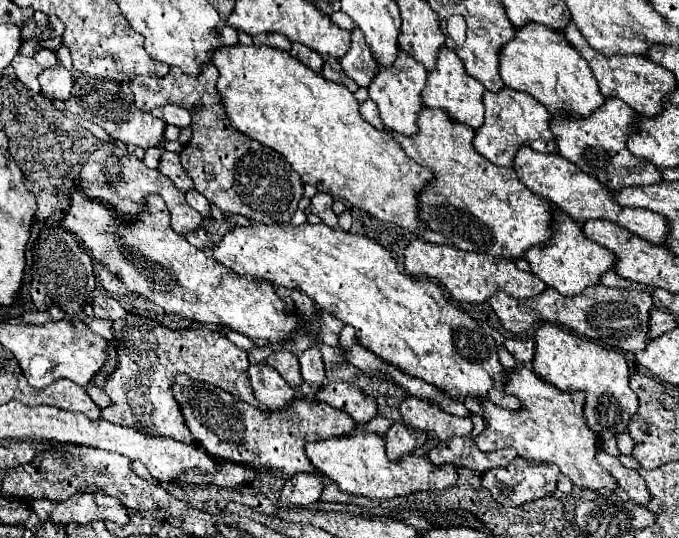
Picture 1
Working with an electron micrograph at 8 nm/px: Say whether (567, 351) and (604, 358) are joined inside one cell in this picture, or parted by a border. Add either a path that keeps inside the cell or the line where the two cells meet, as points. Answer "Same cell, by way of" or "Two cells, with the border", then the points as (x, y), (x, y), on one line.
Same cell, by way of (586, 355)

